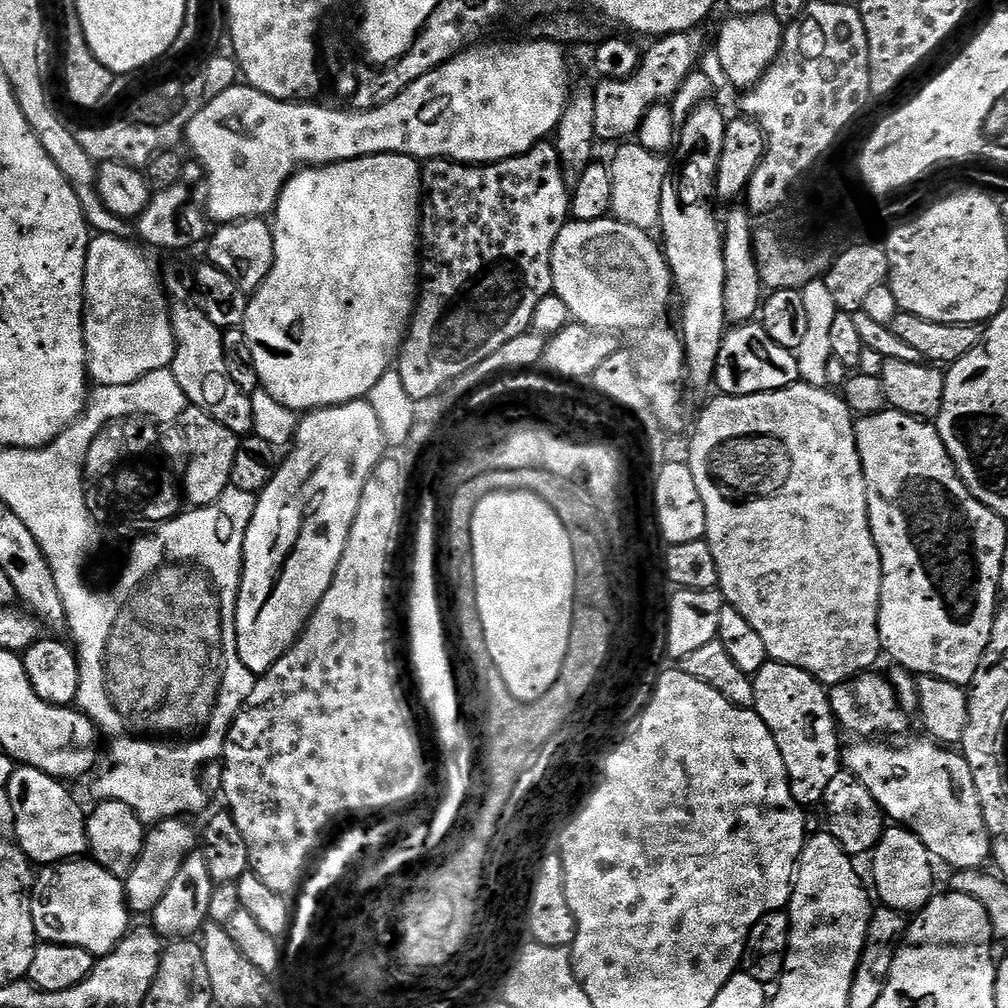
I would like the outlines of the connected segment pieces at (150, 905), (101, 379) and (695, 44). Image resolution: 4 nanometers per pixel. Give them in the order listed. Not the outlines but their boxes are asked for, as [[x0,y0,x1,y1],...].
[[124,818,198,914],[84,234,176,386],[594,27,710,141]]

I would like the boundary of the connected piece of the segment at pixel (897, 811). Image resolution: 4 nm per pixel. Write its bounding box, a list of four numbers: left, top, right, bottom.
[843,738,992,868]

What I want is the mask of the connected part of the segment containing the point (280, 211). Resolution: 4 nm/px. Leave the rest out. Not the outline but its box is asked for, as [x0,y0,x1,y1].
[242,152,422,414]

